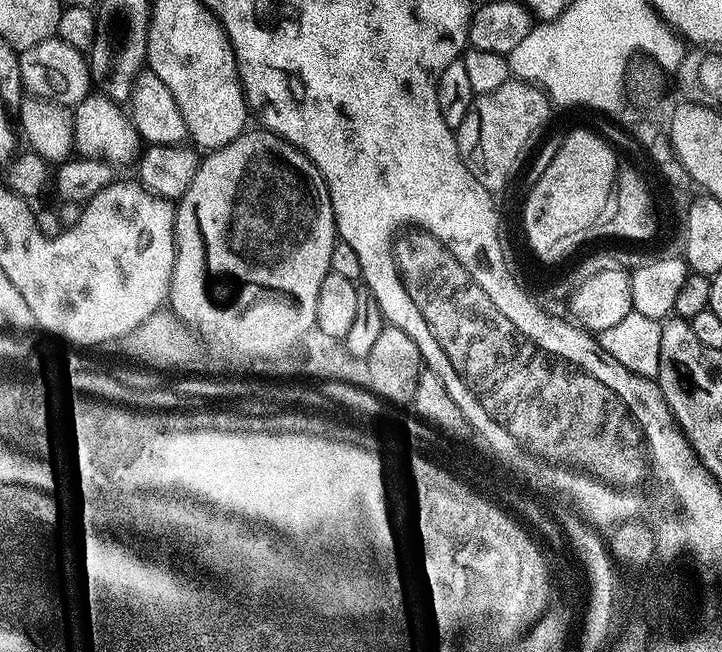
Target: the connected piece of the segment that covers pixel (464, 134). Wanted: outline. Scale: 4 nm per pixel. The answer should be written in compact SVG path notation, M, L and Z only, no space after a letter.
M510 78L498 90L491 94L476 96L472 101L472 109L462 118L462 126L455 129L456 145L460 151L462 162L486 186L486 190L493 194L500 191L508 184L508 179L520 168L520 155L528 148L528 143L539 134L548 120L550 101L535 85L526 84L523 80Z

